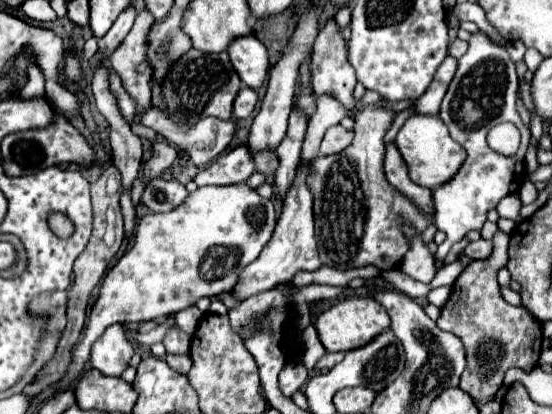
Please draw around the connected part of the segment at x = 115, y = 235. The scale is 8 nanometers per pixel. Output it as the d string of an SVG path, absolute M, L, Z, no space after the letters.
M111 164L105 168L105 172L101 174L101 178L97 182L91 184L91 202L93 202L93 234L91 234L91 240L87 244L87 248L77 256L75 260L75 266L73 266L73 272L75 272L75 284L69 288L69 306L67 306L67 328L63 332L63 338L57 346L57 352L53 356L51 362L47 362L43 366L43 370L39 372L39 378L29 384L23 394L25 396L31 396L35 398L39 392L43 392L47 386L55 384L57 380L61 380L65 374L67 374L67 368L71 364L71 350L73 346L77 344L81 332L83 332L83 326L85 326L85 310L87 310L87 302L89 302L89 296L93 292L93 288L101 282L101 276L105 274L107 270L107 264L111 262L111 258L117 254L119 246L121 246L121 240L123 240L123 214L121 214L121 206L119 206L119 196L123 194L123 182L121 182L121 176L119 176L119 170Z

